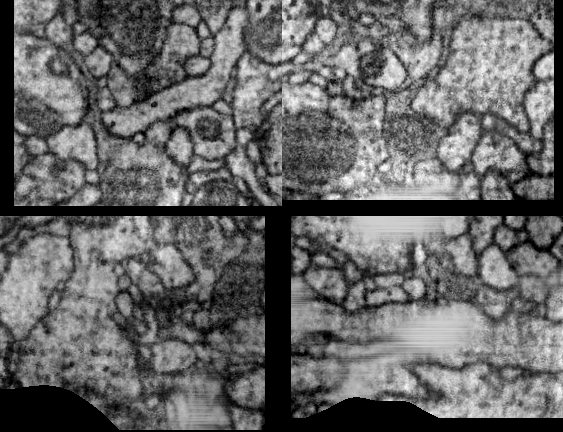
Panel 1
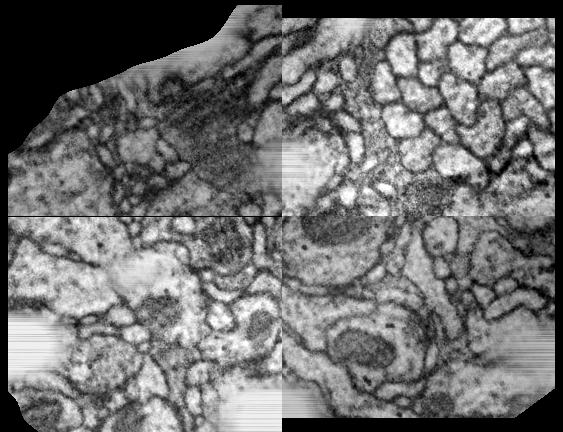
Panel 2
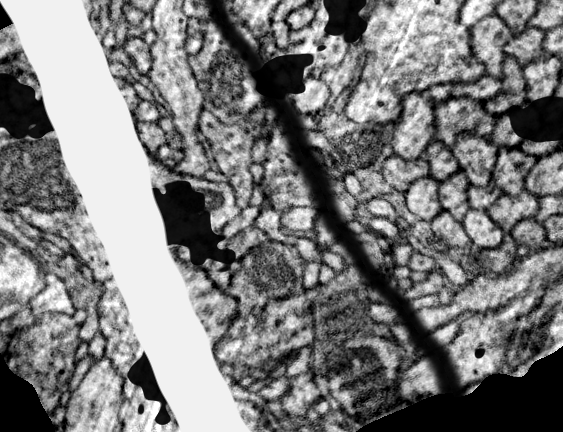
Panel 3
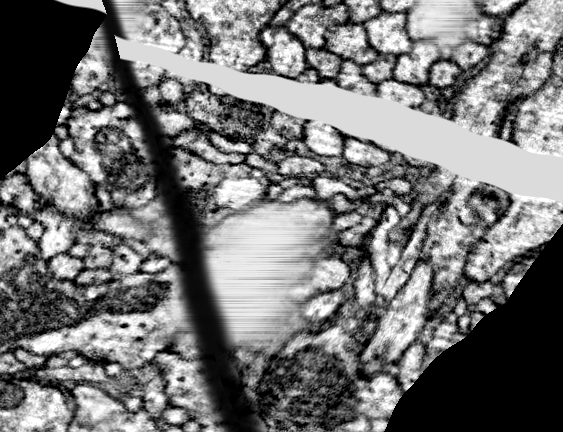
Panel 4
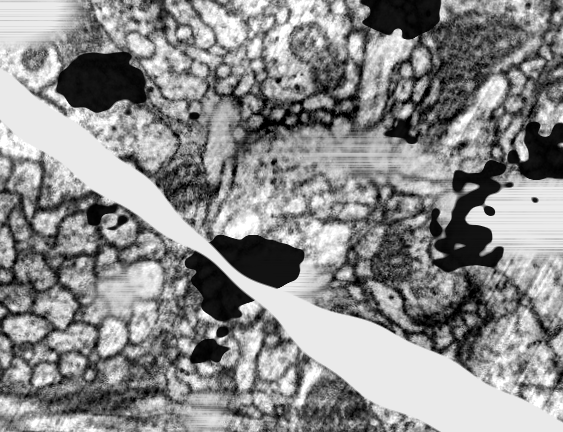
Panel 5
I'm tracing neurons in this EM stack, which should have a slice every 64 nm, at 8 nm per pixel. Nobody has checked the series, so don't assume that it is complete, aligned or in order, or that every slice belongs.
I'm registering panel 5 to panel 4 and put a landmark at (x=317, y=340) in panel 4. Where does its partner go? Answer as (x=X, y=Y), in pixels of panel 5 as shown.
(x=303, y=401)

